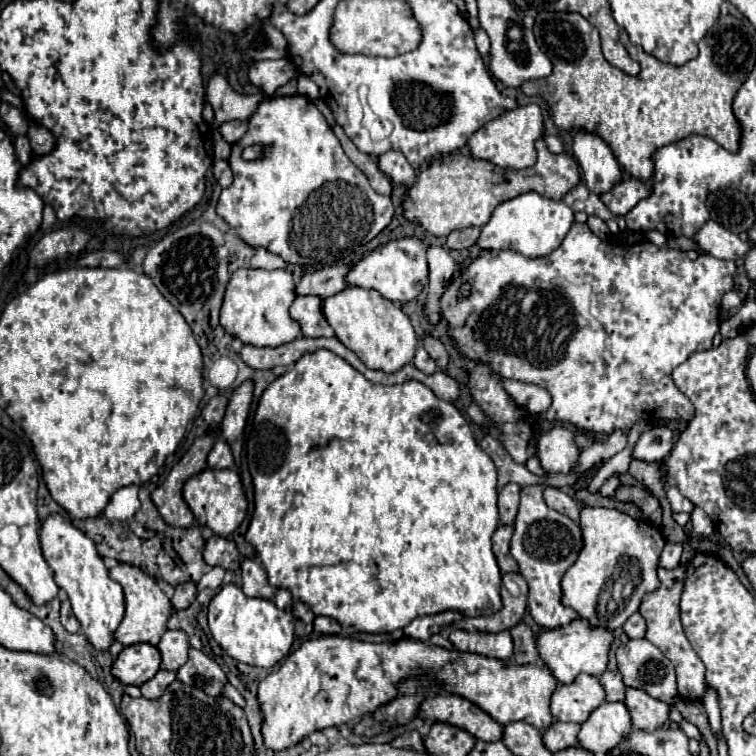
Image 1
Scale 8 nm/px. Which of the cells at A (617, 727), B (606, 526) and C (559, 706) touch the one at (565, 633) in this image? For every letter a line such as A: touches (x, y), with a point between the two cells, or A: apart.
A: apart
B: touches (597, 625)
C: touches (579, 675)

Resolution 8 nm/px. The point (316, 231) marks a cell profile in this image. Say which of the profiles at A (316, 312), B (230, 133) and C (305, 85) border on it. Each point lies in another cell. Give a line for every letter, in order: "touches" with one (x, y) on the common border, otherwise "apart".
A: apart
B: touches (243, 135)
C: touches (305, 95)

